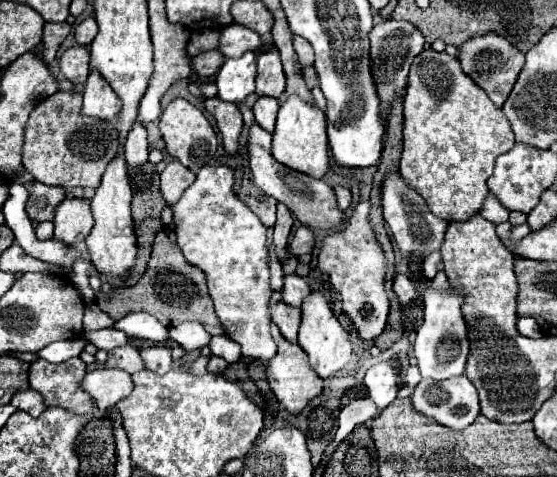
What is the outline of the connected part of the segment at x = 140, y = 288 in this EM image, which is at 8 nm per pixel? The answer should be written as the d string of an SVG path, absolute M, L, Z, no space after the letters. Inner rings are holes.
M163 228L161 232L157 232L155 242L153 242L151 260L147 264L143 278L131 288L111 292L109 298L103 298L99 294L97 306L103 312L107 312L113 320L121 320L131 312L149 312L167 328L177 326L177 324L187 322L187 320L195 320L195 322L203 324L203 328L211 336L223 334L223 326L213 310L213 302L211 302L211 296L207 292L205 274L185 260L185 256L181 254L181 250L175 242L175 232L171 228Z

